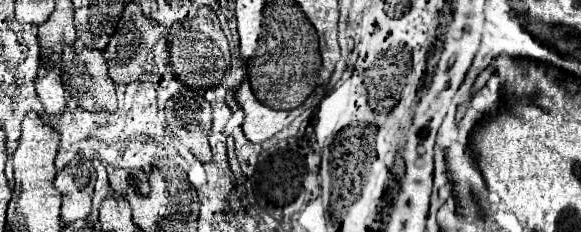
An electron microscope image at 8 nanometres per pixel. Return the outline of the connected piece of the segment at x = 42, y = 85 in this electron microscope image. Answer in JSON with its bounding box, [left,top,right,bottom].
[35,66,67,116]

